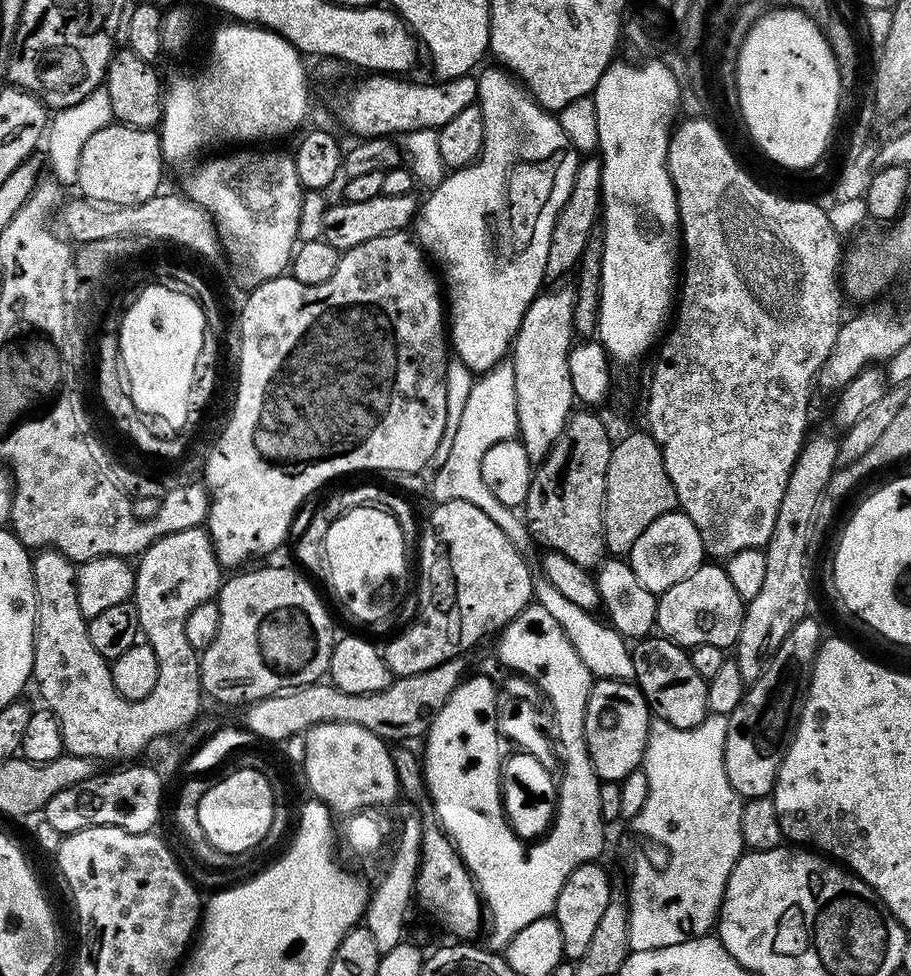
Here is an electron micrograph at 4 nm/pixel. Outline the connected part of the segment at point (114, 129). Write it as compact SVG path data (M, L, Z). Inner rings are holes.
M113 122L98 130L82 148L76 184L87 199L102 204L141 204L161 191L164 167L160 137L153 129Z

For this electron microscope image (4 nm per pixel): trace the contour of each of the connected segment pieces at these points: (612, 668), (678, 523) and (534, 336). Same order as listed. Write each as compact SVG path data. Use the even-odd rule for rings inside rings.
M536 574L532 577L532 594L535 603L545 608L562 626L566 638L578 650L578 658L586 662L586 670L592 672L593 677L602 680L632 680L634 677L634 662L632 661L632 648L629 641L620 635L615 628L605 622L599 615L582 610L582 606L574 606L570 598L563 594L545 578L543 574Z
M673 510L650 522L650 526L646 526L642 534L638 534L638 542L634 542L634 546L626 554L626 560L637 575L638 582L646 590L659 594L674 586L674 582L682 582L682 578L694 574L694 570L705 563L706 553L698 534L698 526L690 522L686 513Z
M552 286L549 292L541 291L532 299L510 349L510 363L514 370L516 413L518 414L518 439L533 462L543 460L546 453L552 449L554 442L562 434L566 422L572 416L574 405L577 403L568 361L568 356L574 347L572 323L574 322L576 290L572 286L556 287L560 286Z

